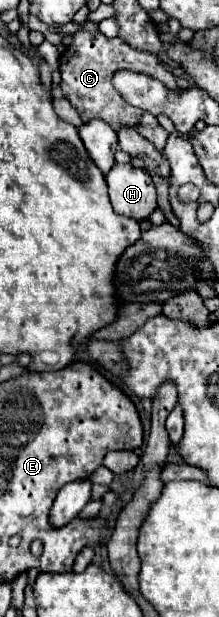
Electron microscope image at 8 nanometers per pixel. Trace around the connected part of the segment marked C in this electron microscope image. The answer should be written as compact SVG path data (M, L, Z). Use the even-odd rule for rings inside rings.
M82 30L76 32L74 42L66 48L66 52L60 56L60 72L62 72L62 90L68 98L68 102L80 112L84 122L90 122L92 118L100 118L104 122L108 122L114 130L118 130L118 124L126 124L136 128L146 140L150 140L158 150L162 150L166 146L168 140L168 132L156 122L156 118L144 110L134 110L112 86L112 74L116 70L134 70L134 72L142 72L154 78L160 78L162 82L166 82L166 86L170 88L178 88L174 76L170 74L168 68L164 68L158 60L158 56L152 56L150 52L138 52L136 48L132 48L130 44L124 44L124 40L120 38L106 38L100 30Z

